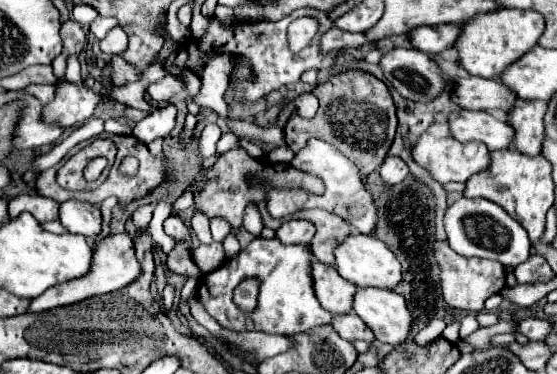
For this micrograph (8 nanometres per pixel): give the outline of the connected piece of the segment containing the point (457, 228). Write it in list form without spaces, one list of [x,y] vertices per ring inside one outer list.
[[[461,198],[451,204],[443,218],[449,246],[463,256],[477,256],[501,262],[505,268],[515,268],[531,256],[527,232],[501,206],[485,198]]]

